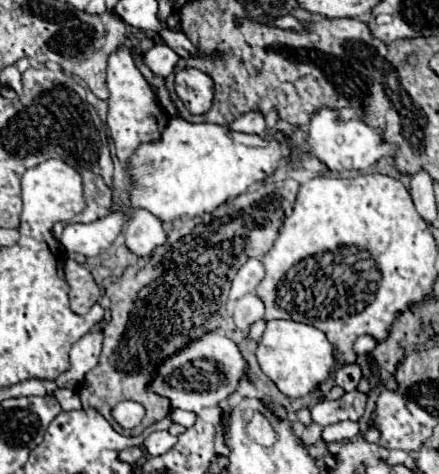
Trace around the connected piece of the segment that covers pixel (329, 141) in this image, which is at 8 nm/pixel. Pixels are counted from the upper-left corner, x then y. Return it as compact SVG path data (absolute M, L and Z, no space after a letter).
M321 109L313 115L309 125L309 139L307 139L307 155L319 159L333 171L365 171L381 157L391 157L393 147L383 141L377 129L367 127L365 123L351 119L347 123L339 121L339 113L333 109Z

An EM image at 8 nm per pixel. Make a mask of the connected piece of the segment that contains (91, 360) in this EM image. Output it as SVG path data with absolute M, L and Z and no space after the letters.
M89 331L83 335L71 349L71 369L55 379L57 387L69 387L75 389L87 371L91 371L97 365L99 353L101 353L101 343L103 343L103 331Z

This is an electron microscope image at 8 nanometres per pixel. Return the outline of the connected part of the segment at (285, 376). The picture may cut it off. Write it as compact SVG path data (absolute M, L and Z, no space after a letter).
M267 321L267 329L257 347L257 361L279 391L295 399L309 395L315 387L327 381L335 365L333 345L327 341L325 333L297 321Z

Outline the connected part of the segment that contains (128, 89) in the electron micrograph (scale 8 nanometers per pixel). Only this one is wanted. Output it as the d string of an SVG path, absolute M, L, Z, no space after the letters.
M121 47L115 53L109 55L107 63L107 87L109 87L109 115L107 125L111 131L111 139L117 149L117 157L121 163L127 163L127 159L133 155L139 143L155 141L161 137L161 129L157 121L167 121L167 113L157 105L153 89L147 85L143 75L139 73L137 65L133 63L133 57L129 53L129 47Z

